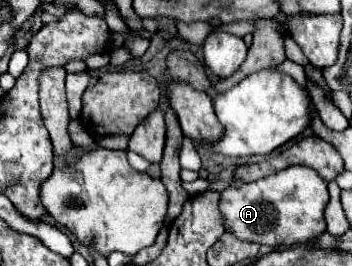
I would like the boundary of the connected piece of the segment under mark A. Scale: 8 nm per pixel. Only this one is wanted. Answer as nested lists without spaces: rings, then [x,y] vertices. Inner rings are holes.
[[[290,166],[280,174],[272,174],[272,178],[262,178],[260,182],[240,188],[226,188],[220,196],[220,212],[224,214],[226,230],[250,242],[280,248],[282,244],[292,246],[310,242],[326,230],[324,206],[328,204],[328,188],[314,170],[304,166]]]

